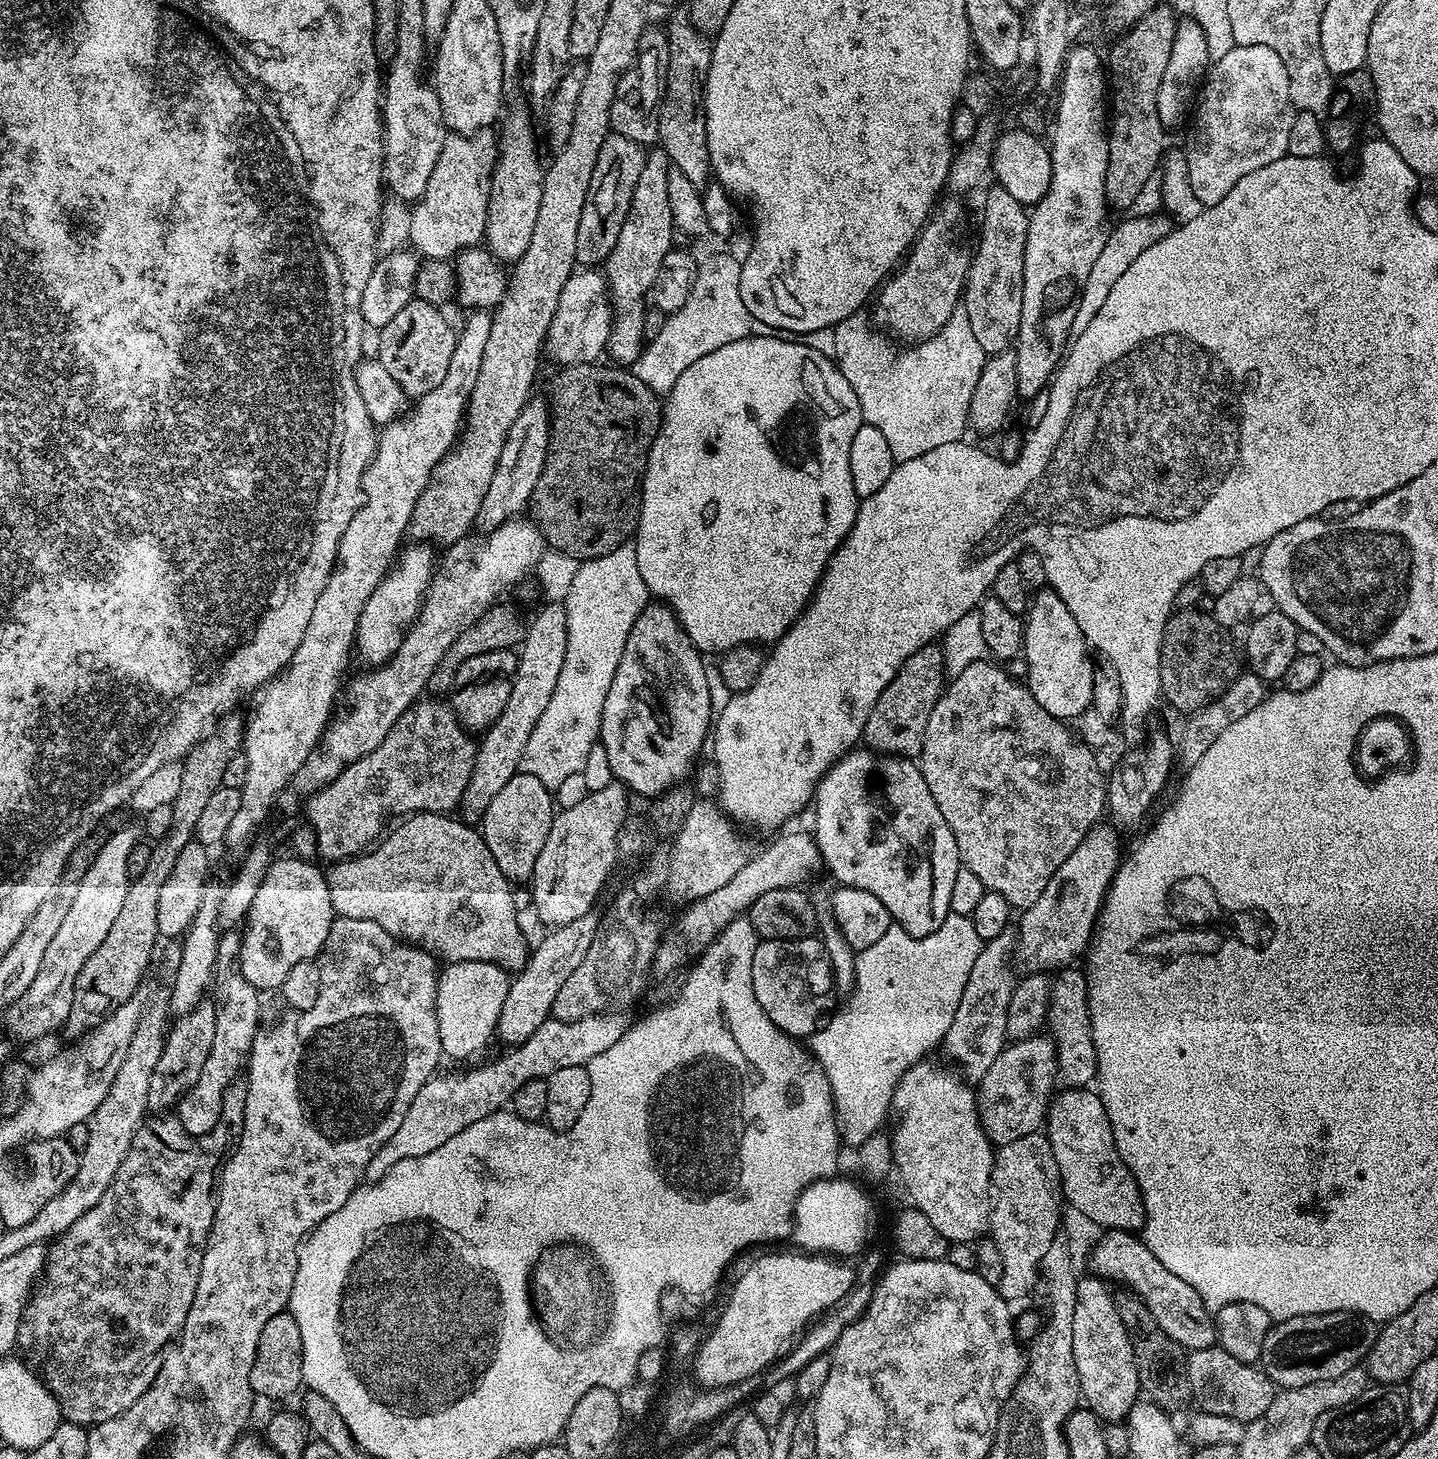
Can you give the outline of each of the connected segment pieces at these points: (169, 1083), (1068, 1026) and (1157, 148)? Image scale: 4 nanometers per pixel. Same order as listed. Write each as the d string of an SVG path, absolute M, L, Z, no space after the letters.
M202 999L190 1011L184 1015L177 1015L173 1020L164 1037L164 1049L150 1078L148 1098L153 1109L171 1109L176 1101L185 1095L194 1084L211 1052L215 1022L211 999Z
M1066 966L1055 973L1049 983L1049 991L1046 998L1046 1024L1048 1020L1048 1026L1055 1036L1053 1036L1053 1039L1055 1042L1056 1081L1059 1087L1066 1090L1087 1087L1095 1079L1096 1075L1096 1057L1092 1054L1089 1055L1092 1034L1088 1018L1087 977L1081 969L1079 971L1074 967Z
M1157 6L1153 8L1152 11L1146 13L1146 15L1141 18L1139 23L1133 24L1130 28L1128 28L1126 34L1121 35L1124 37L1122 37L1121 40L1109 50L1108 56L1106 52L1106 76L1110 81L1110 123L1108 124L1108 165L1106 166L1106 178L1104 179L1104 199L1109 205L1111 205L1111 207L1113 204L1113 206L1116 208L1128 210L1131 203L1134 202L1134 198L1138 197L1138 194L1142 188L1150 183L1150 181L1153 179L1152 175L1155 177L1158 169L1161 167L1162 155L1166 150L1166 147L1164 148L1164 136L1166 136L1166 129L1158 120L1158 111L1156 109L1155 102L1158 95L1158 86L1161 85L1162 74L1165 73L1168 59L1170 59L1171 44L1175 36L1177 23L1177 17L1172 17L1172 12L1170 9L1163 8L1163 6Z

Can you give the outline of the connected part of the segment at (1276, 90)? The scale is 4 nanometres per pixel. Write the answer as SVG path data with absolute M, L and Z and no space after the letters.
M1240 42L1222 54L1222 58L1215 60L1207 70L1206 79L1198 92L1199 102L1200 109L1196 108L1191 117L1192 129L1188 132L1188 145L1182 148L1182 155L1190 190L1200 206L1217 204L1246 174L1252 174L1254 170L1270 166L1270 162L1289 155L1288 138L1294 105L1290 98L1286 66L1282 66L1282 58L1278 58L1270 46Z

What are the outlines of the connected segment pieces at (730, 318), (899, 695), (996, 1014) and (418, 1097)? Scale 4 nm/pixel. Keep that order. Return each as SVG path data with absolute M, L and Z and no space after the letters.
M712 254L695 266L691 277L690 292L682 307L669 313L662 327L645 343L641 354L630 366L632 376L657 394L666 394L682 371L720 346L740 341L748 336L770 336L774 330L755 319L746 310L740 294L740 265L730 254Z
M935 643L919 648L913 656L905 660L891 681L878 694L874 706L868 712L862 729L862 740L877 754L900 756L917 747L924 734L924 727L932 707L942 691L941 649Z
M1008 934L996 936L981 947L960 996L953 1021L947 1024L942 1039L944 1052L954 1063L960 1064L958 1072L965 1081L978 1082L988 1072L996 1055L1006 1047L1005 1039L998 1038L997 1034L1000 1034L999 1024L1008 1015L1008 1001L1014 996L1014 980L1008 977L1004 969L1007 964L1009 967L1013 948L1013 937L1008 937Z
M592 1015L583 1020L546 1019L538 1030L534 1030L534 1034L530 1034L530 1038L515 1045L493 1064L484 1064L469 1072L433 1076L419 1088L397 1129L367 1164L365 1179L370 1182L380 1180L398 1162L434 1151L470 1122L478 1122L478 1118L501 1111L507 1100L509 1103L517 1092L536 1082L532 1080L544 1082L550 1074L563 1068L588 1065L594 1057L602 1054L602 1050L610 1050L610 1046L614 1046L624 1033L625 1021L611 1020L610 1016Z

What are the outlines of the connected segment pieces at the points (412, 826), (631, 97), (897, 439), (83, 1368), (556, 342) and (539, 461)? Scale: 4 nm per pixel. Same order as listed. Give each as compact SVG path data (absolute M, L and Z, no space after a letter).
M413 813L399 821L397 823L399 825L388 836L386 834L371 850L365 851L355 858L333 863L329 867L332 869L327 869L326 872L333 913L336 916L378 922L378 926L382 926L382 930L386 930L396 939L422 948L426 952L431 952L433 956L444 962L454 964L458 962L484 962L496 964L505 970L519 970L524 966L526 948L524 952L524 944L520 941L520 928L516 925L516 912L512 909L511 898L508 897L509 881L500 873L498 866L492 861L492 855L486 850L479 833L473 827L471 829L456 820L450 819L452 818L449 815L443 813Z
M663 27L645 28L638 42L636 59L632 67L621 76L614 90L614 100L610 106L610 128L615 135L630 138L635 144L652 146L660 134L658 109L662 99L662 77L668 63L668 34Z
M957 306L940 331L933 333L928 340L919 341L915 346L905 347L905 352L900 352L897 356L887 344L889 341L883 335L880 337L875 334L880 335L874 331L869 317L864 314L838 322L830 332L833 352L831 355L836 367L840 369L846 382L850 382L858 398L863 423L881 431L887 455L896 462L909 460L918 458L918 454L926 454L926 450L934 450L934 446L946 446L946 442L960 440L968 423L970 394L974 394L974 385L978 382L978 374L986 359L986 353L982 346L978 346L974 333L970 330L966 310Z
M238 1082L229 1083L220 1097L220 1118L212 1129L201 1136L191 1136L184 1132L184 1128L175 1119L151 1120L145 1119L137 1128L126 1154L122 1158L113 1178L105 1186L104 1193L94 1206L88 1210L76 1222L70 1226L55 1240L51 1241L46 1252L46 1263L42 1273L44 1285L37 1287L27 1297L26 1303L20 1314L20 1325L16 1335L16 1343L19 1351L24 1351L23 1359L38 1373L45 1387L52 1392L60 1407L61 1417L69 1424L81 1426L95 1426L122 1414L154 1382L157 1370L158 1357L179 1337L180 1328L186 1322L186 1314L190 1314L190 1306L194 1302L194 1294L198 1290L198 1274L202 1270L202 1258L204 1247L208 1245L208 1235L214 1222L216 1213L216 1193L218 1191L218 1169L225 1159L230 1148L230 1136L228 1140L228 1128L238 1130L242 1126L244 1106L246 1104L246 1090L244 1084Z
M584 270L581 272L584 273L582 273L581 276L579 273L579 275L575 277L574 283L571 285L571 287L569 287L566 291L564 291L562 295L560 295L560 304L556 308L556 313L554 313L552 321L548 326L548 333L546 335L546 352L549 352L549 354L552 355L553 358L557 360L558 362L557 365L560 366L571 366L573 364L590 364L599 361L601 359L600 356L602 356L602 353L605 351L605 348L607 347L608 344L608 334L611 328L611 305L610 305L610 297L606 291L606 282L601 275L598 275L596 273L595 276L595 274L592 273L595 271Z
M529 398L522 406L520 413L508 430L502 450L500 462L496 465L496 472L492 481L488 483L488 492L484 495L484 502L478 517L479 527L491 530L497 524L511 519L520 507L527 505L536 487L536 479L544 469L546 451L550 446L550 408L544 399Z

